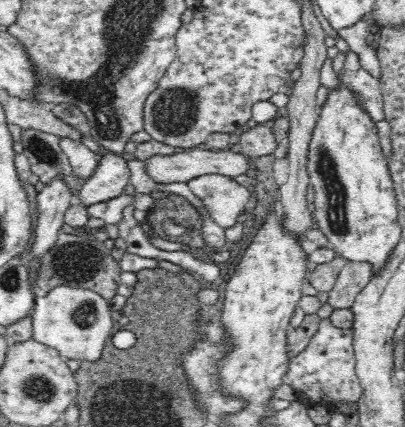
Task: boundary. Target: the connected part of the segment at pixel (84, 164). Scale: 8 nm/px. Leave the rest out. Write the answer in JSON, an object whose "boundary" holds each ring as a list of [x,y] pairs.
{"boundary":[[[64,137],[60,138],[60,148],[68,156],[72,172],[78,178],[88,179],[95,172],[102,152],[96,154],[80,141]]]}

